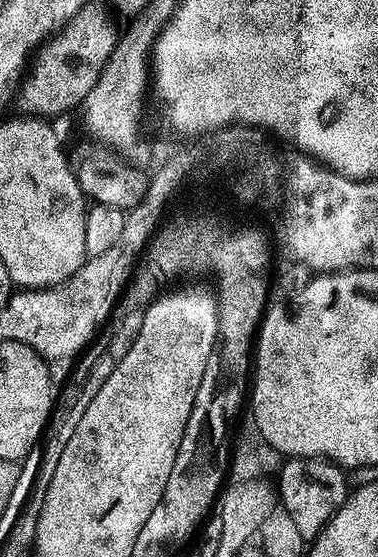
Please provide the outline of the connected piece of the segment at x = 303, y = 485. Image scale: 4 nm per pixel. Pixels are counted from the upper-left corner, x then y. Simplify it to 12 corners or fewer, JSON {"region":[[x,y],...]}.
{"region":[[326,458],[279,467],[279,505],[305,540],[350,493]]}

